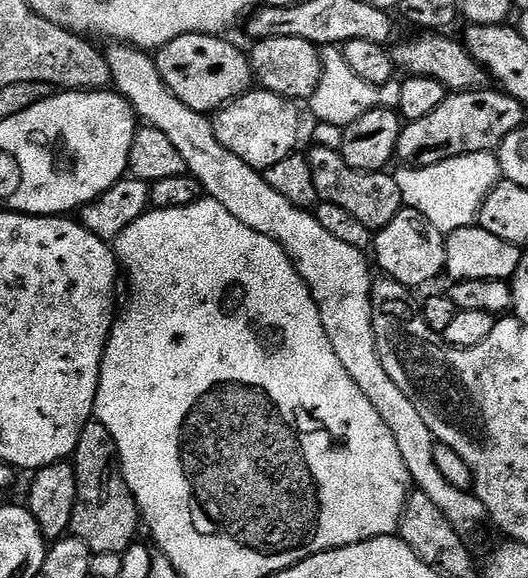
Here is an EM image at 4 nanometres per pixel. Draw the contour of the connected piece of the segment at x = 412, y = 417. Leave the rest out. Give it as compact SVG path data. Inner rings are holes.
M111 43L105 49L104 55L108 62L113 87L130 103L134 115L143 125L160 130L160 134L166 135L168 142L172 142L172 146L176 146L176 150L180 150L180 158L184 158L187 173L198 181L203 193L209 199L220 202L220 206L224 206L224 210L228 210L228 214L232 214L232 218L240 218L240 222L244 222L244 226L252 226L252 230L272 238L290 255L294 269L300 274L300 278L304 278L304 282L320 310L320 318L324 330L328 334L328 342L332 342L332 350L336 350L336 358L340 358L340 366L344 366L344 370L348 370L348 378L352 378L352 382L356 382L356 386L360 388L364 398L368 398L368 402L372 402L376 414L380 414L380 418L388 426L388 430L392 430L392 438L396 438L396 446L400 446L400 458L404 458L404 466L408 466L411 485L417 491L428 494L428 498L432 498L432 503L440 509L440 514L444 514L444 518L448 518L448 522L452 522L454 529L461 532L463 537L470 538L470 535L477 530L478 523L487 519L486 507L484 502L480 502L478 496L474 495L473 491L456 490L456 486L452 486L444 478L444 474L440 474L434 457L436 441L432 430L428 430L428 422L424 422L424 418L420 418L420 410L416 410L416 406L412 406L412 402L408 402L408 394L404 394L404 390L400 390L400 386L396 386L396 382L392 382L392 378L388 378L388 370L384 370L384 362L380 362L380 354L376 350L376 334L372 326L372 310L374 309L370 301L372 275L370 276L371 261L368 259L367 253L356 246L348 246L344 242L339 242L333 234L328 234L328 230L324 230L324 226L320 226L317 215L313 211L292 206L292 202L288 202L288 198L284 198L282 194L276 194L276 190L272 190L272 186L268 186L265 175L259 169L248 166L248 162L236 158L236 154L232 154L232 150L220 146L214 133L211 117L184 106L184 102L180 102L180 98L176 98L176 94L172 94L172 90L168 90L164 78L160 78L157 59L149 51Z

